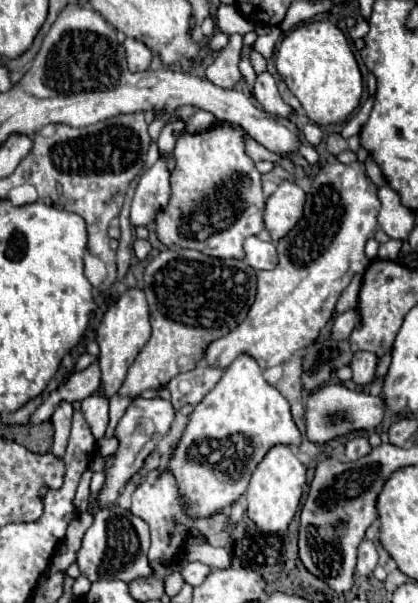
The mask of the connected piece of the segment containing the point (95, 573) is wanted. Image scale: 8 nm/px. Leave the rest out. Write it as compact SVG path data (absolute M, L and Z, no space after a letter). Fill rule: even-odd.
M109 506L95 512L95 522L87 530L83 546L77 554L77 564L81 568L81 574L91 582L99 580L131 582L133 578L145 578L153 574L147 562L147 550L149 550L149 528L145 526L145 522L139 516L131 514L129 510L123 510L121 506Z

